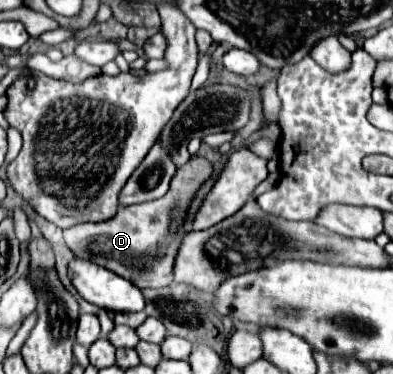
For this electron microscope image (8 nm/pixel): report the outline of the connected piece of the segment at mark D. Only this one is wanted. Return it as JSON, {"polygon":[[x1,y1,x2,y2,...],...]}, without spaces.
{"polygon":[[191,158,173,176,171,188,163,198,143,202,141,206,133,204,119,208,113,218,103,222,75,224,63,230,63,238,77,258,95,262,119,274,121,278,133,282,141,290,169,286,173,280,173,260,181,244,181,238,185,234,183,230,185,210,193,194,209,176,211,176,211,164,203,158]]}

